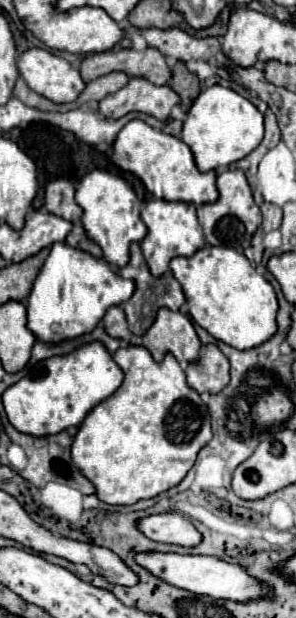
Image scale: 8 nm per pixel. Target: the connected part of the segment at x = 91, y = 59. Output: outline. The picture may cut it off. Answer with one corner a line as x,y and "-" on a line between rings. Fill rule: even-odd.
106,50
88,54
80,64
80,76
84,82
100,78
110,72
124,72
128,76
140,76
156,86
164,86
170,80
170,68
164,56
154,50

